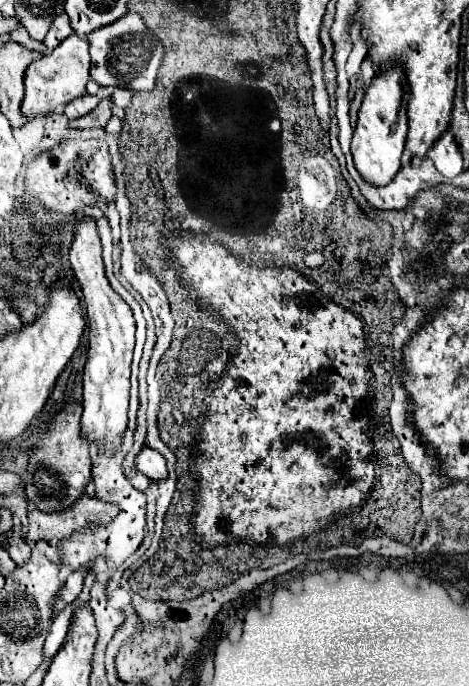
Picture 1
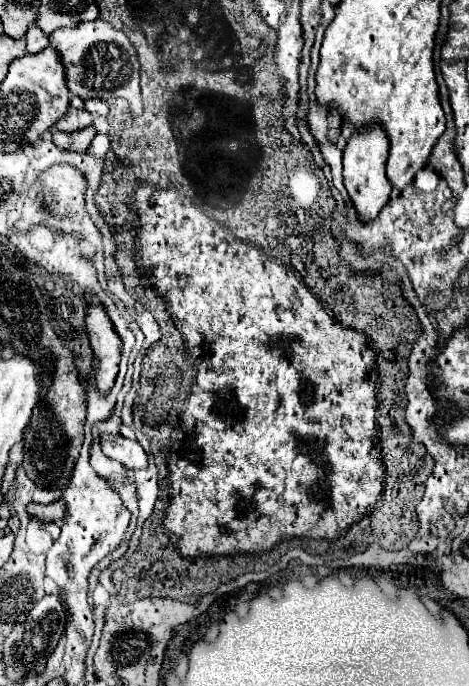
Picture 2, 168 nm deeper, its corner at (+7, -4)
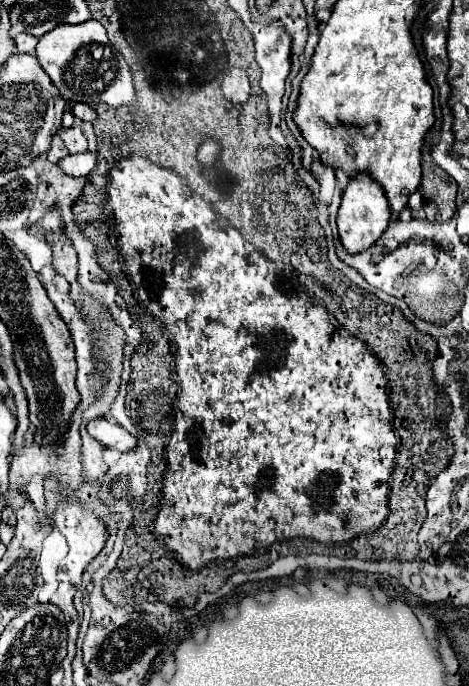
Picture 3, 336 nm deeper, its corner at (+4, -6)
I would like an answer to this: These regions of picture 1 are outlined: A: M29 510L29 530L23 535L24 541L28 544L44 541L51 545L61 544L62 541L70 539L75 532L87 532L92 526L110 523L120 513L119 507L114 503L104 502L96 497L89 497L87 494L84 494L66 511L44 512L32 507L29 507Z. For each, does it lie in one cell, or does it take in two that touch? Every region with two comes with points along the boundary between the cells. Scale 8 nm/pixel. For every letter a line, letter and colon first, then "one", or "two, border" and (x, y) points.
A: one

